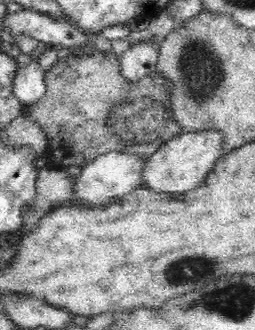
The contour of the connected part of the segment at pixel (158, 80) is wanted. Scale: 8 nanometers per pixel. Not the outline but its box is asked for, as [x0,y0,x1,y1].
[21,33,183,169]

